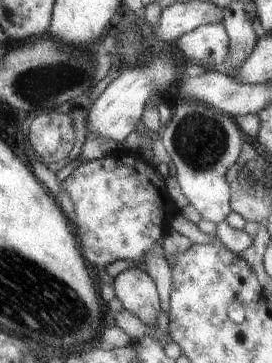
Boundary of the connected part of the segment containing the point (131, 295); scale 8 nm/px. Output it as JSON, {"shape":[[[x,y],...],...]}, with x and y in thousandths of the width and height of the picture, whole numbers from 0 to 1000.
{"shape":[[[515,736],[474,738],[452,752],[438,752],[419,769],[423,815],[445,824],[452,848],[474,854],[489,868],[504,868],[544,901],[570,895],[592,846],[585,802],[566,771]]]}

